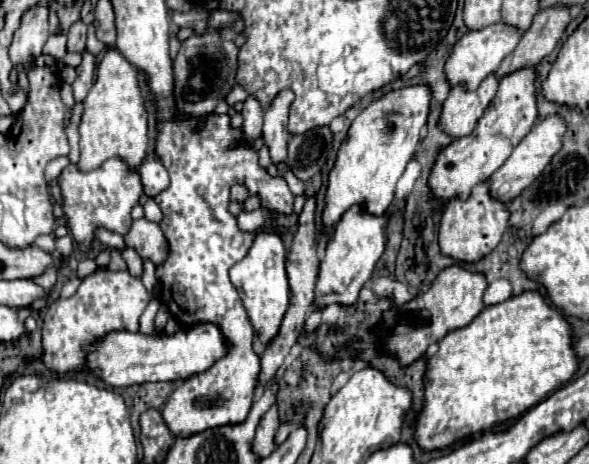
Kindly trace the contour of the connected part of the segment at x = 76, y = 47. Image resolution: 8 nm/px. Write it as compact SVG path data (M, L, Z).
M75 21L67 35L67 51L69 53L83 53L87 39L87 25L83 21Z

